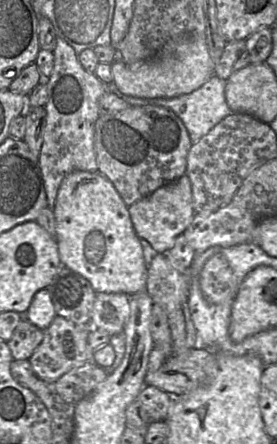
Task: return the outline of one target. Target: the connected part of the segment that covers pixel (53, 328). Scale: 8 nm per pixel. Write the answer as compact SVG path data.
M56 315L50 326L44 331L44 338L30 357L30 364L35 375L46 382L58 380L65 373L87 362L94 361L94 350L88 343L88 336L93 326L79 326Z

